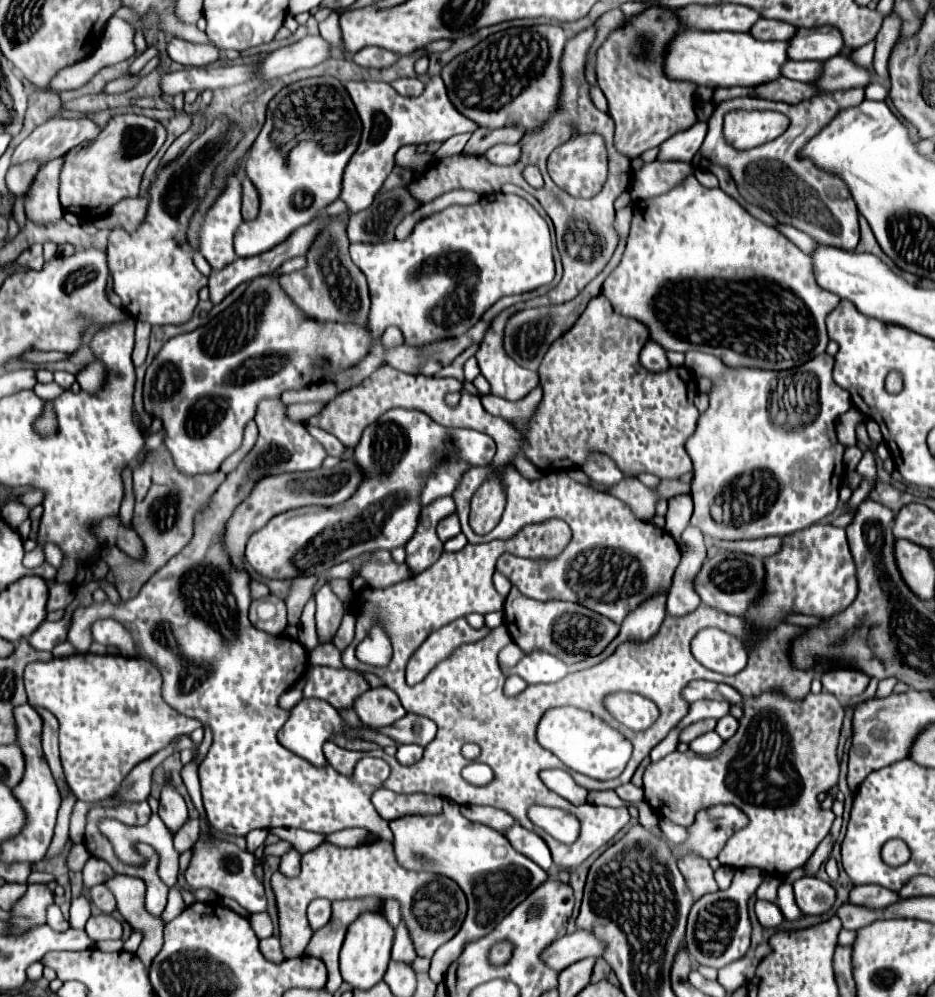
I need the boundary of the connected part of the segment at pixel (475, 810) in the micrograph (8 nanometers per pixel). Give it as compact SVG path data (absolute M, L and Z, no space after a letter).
M461 807L461 813L469 819L469 821L477 821L477 823L483 823L483 825L489 825L497 831L505 831L507 827L515 825L513 817L507 815L505 811L501 809L495 809L495 807Z

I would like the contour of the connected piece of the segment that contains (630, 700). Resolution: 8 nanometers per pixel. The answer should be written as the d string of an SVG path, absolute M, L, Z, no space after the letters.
M613 693L605 699L611 715L633 731L643 731L659 717L659 709L653 701L635 693Z

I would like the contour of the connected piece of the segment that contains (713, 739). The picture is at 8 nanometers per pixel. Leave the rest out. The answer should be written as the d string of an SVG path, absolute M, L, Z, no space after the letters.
M709 731L709 733L699 735L697 739L693 739L693 741L689 743L689 749L691 749L693 753L709 755L709 753L715 753L721 745L723 745L723 739L721 739L715 731Z

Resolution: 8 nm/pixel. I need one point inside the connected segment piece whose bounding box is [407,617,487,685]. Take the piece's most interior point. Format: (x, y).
(436, 647)

